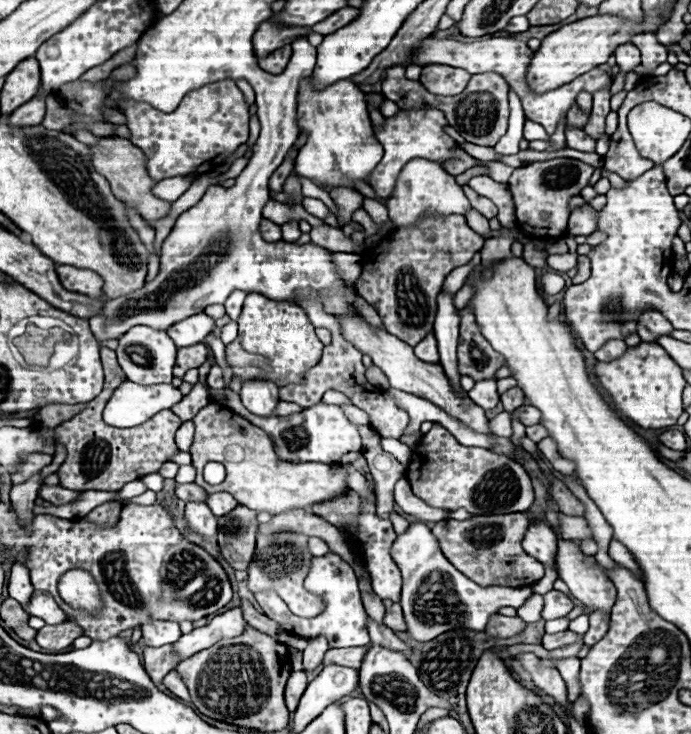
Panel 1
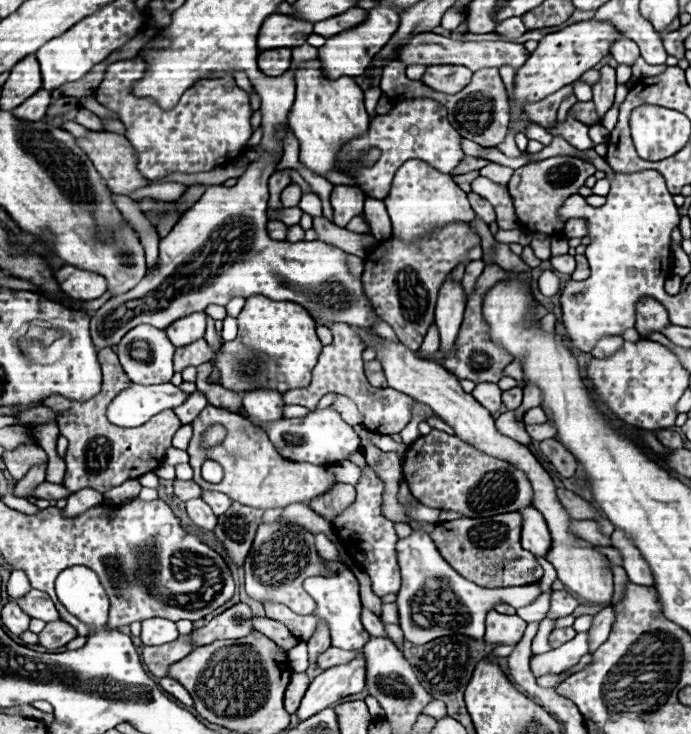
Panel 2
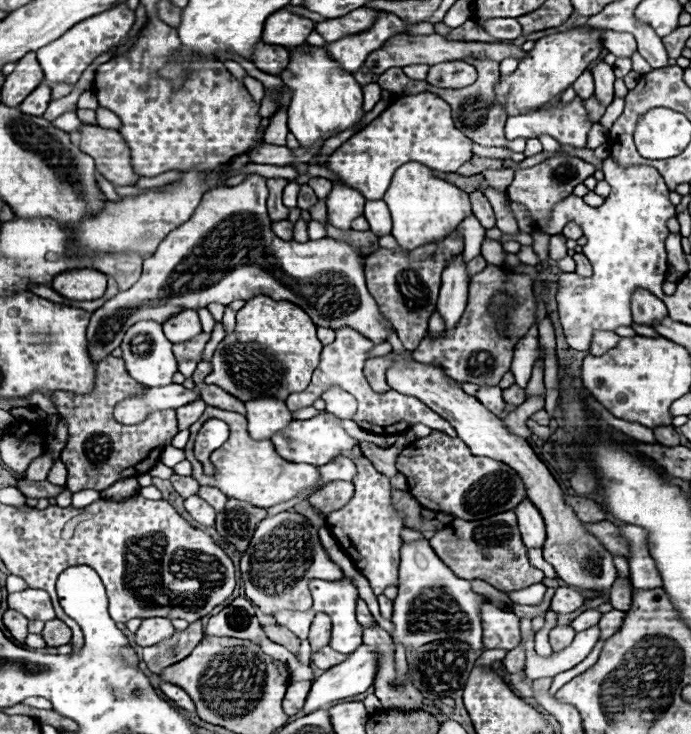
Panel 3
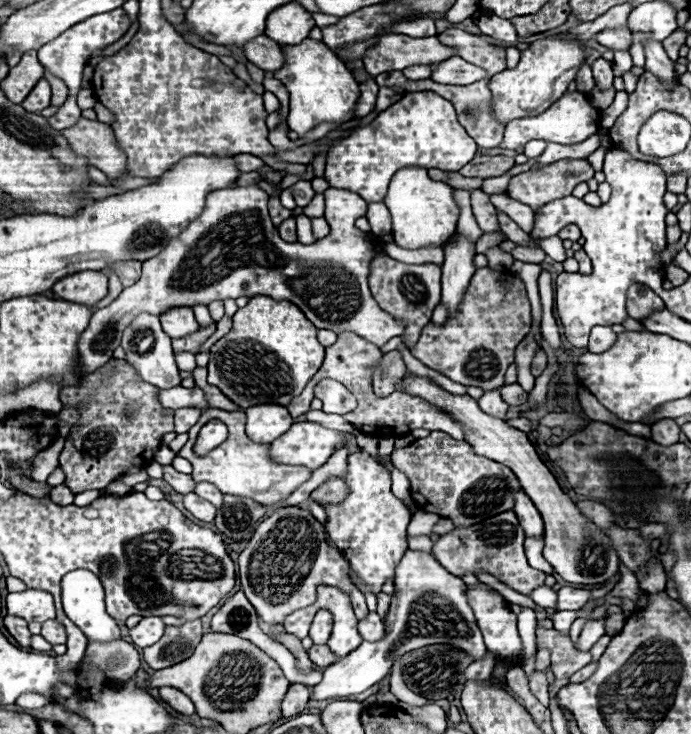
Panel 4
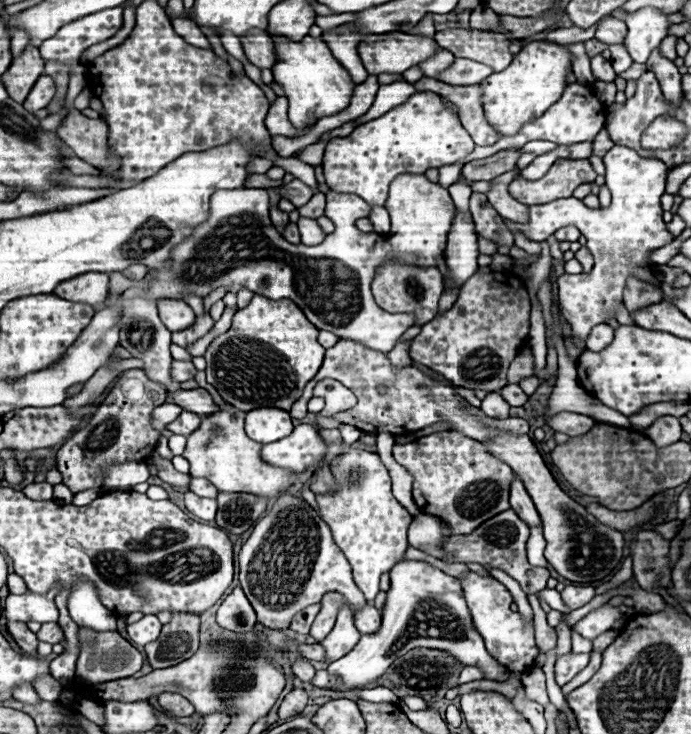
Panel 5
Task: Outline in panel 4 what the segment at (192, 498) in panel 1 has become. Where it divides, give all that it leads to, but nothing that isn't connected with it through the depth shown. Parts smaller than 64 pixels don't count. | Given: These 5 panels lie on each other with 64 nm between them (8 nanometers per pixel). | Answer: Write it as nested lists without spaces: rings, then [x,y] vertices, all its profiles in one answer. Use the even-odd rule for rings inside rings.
[[[164,466],[164,480],[180,494],[194,492],[194,488],[196,488],[196,482],[192,480],[190,474],[180,474],[172,466]]]

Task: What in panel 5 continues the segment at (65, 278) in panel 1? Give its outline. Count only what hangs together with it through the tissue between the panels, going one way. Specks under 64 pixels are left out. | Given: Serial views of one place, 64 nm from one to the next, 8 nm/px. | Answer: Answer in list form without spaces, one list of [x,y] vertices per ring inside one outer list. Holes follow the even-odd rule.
[[[86,272],[82,276],[70,278],[54,288],[54,294],[70,300],[96,306],[106,300],[108,296],[108,274],[102,272]]]

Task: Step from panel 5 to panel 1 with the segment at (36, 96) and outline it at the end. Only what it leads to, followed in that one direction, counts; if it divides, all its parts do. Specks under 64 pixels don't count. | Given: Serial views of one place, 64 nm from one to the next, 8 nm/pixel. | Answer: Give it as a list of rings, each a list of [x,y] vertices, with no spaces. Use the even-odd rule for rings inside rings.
[[[32,98],[30,102],[22,104],[18,110],[14,110],[8,116],[8,126],[10,128],[30,128],[30,126],[38,126],[44,118],[46,106],[44,106],[44,98]]]

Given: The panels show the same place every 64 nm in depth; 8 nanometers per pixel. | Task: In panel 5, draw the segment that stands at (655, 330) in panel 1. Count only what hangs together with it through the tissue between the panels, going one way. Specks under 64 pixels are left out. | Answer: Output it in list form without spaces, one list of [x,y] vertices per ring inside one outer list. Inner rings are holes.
[[[630,278],[626,284],[626,292],[624,292],[624,306],[628,308],[628,312],[638,312],[646,306],[658,304],[662,300],[662,292],[658,288],[654,288],[652,284],[646,284],[642,280],[634,280]]]

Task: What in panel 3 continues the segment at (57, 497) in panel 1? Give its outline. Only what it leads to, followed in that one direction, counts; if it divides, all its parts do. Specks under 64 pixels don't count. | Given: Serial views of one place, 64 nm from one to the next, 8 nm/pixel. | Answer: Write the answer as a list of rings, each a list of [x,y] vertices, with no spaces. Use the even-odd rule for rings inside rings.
[[[18,480],[18,488],[26,498],[56,498],[64,488],[50,482],[26,482]]]

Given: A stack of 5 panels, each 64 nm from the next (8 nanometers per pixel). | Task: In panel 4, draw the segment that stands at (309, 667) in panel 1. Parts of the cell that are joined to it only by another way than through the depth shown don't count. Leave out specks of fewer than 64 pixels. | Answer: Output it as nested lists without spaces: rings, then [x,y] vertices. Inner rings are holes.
[[[318,610],[318,614],[314,616],[312,628],[310,628],[310,638],[314,644],[326,644],[332,632],[332,616],[326,610]]]

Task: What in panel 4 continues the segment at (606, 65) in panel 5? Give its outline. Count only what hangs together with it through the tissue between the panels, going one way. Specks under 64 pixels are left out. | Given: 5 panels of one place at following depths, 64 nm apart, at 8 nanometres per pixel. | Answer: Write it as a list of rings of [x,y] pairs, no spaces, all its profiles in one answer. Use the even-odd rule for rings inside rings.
[[[598,58],[598,60],[592,64],[592,72],[594,72],[594,78],[596,78],[596,86],[598,86],[600,90],[612,88],[614,74],[612,74],[612,64],[610,64],[610,62],[606,62],[604,58]]]

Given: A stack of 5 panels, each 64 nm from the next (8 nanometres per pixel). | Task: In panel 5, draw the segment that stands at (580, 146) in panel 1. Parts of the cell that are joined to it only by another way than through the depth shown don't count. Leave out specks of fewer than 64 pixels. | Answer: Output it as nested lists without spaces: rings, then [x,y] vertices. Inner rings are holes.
[[[578,82],[568,84],[562,98],[552,104],[552,108],[548,108],[540,118],[526,122],[516,134],[512,136],[502,136],[502,140],[498,140],[498,144],[490,146],[490,148],[474,148],[474,152],[466,158],[466,162],[474,160],[474,158],[484,158],[484,156],[492,156],[498,150],[510,150],[510,148],[522,148],[526,142],[530,140],[550,140],[554,144],[562,144],[562,146],[572,146],[578,142],[592,142],[596,138],[596,134],[604,128],[604,120],[606,120],[606,112],[602,108],[602,104],[598,102],[598,98],[594,96],[592,88],[586,88]]]

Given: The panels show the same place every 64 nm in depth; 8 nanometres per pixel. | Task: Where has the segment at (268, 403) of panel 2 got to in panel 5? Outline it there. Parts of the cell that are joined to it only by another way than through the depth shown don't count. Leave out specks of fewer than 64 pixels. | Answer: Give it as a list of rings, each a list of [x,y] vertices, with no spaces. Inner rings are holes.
[[[256,408],[246,414],[246,434],[254,442],[270,444],[292,432],[292,418],[286,410]]]

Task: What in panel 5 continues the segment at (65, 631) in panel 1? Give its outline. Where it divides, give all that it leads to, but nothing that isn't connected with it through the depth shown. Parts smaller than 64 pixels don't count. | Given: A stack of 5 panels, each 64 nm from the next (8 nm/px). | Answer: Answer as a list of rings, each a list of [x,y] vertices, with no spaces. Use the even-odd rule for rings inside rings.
[[[54,622],[54,624],[42,624],[42,628],[40,628],[40,632],[38,632],[38,638],[40,638],[42,642],[58,644],[58,642],[62,642],[64,632],[62,632],[62,628],[60,628],[56,622]]]

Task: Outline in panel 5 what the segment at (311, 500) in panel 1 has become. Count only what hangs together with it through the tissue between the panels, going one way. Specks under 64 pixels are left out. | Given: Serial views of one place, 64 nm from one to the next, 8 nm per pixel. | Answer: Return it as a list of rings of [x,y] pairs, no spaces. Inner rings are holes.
[[[218,410],[206,418],[202,418],[200,426],[188,436],[188,444],[184,448],[184,458],[190,462],[190,476],[192,478],[206,478],[210,480],[218,492],[234,492],[234,494],[254,494],[266,500],[278,498],[280,494],[288,492],[288,488],[300,478],[298,472],[286,470],[286,468],[274,468],[270,464],[264,464],[260,458],[260,444],[254,444],[244,434],[244,412],[226,412]],[[220,426],[222,434],[212,438],[212,428]]]

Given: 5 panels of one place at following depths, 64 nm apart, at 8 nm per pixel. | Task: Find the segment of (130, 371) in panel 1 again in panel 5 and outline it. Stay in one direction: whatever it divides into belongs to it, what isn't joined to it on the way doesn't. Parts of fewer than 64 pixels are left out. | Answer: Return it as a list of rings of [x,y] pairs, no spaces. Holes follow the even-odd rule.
[[[132,300],[124,308],[124,316],[120,320],[120,346],[124,346],[134,358],[142,360],[144,366],[142,370],[152,382],[164,384],[168,392],[180,390],[180,384],[172,380],[170,370],[172,370],[172,356],[170,356],[170,332],[166,332],[166,326],[158,318],[158,310],[154,304],[146,300]]]

